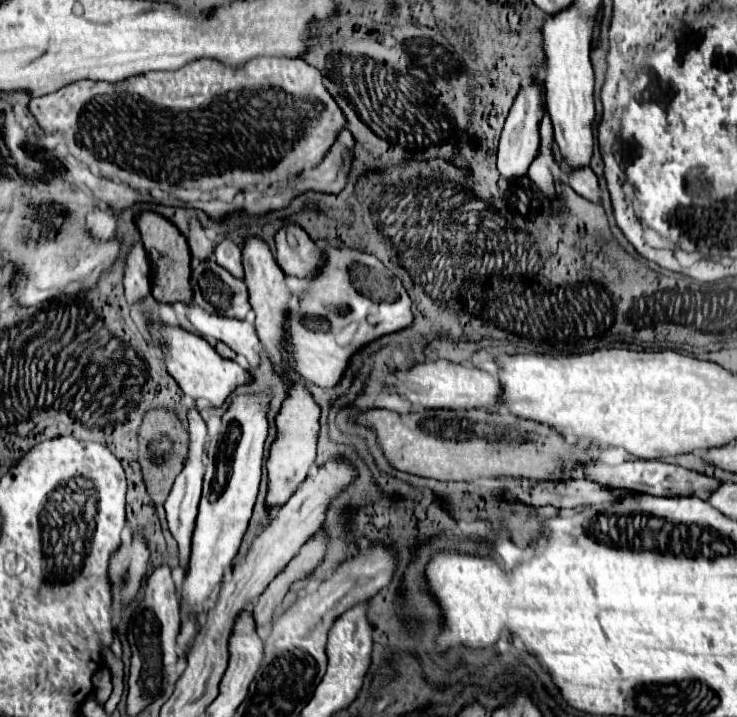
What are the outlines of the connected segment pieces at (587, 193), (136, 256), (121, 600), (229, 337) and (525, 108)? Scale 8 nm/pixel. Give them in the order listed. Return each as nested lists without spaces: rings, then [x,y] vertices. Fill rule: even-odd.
[[[590,166],[566,170],[566,172],[562,172],[562,176],[564,176],[564,180],[568,182],[568,186],[572,186],[580,196],[584,196],[586,200],[592,200],[592,202],[600,202],[598,178],[596,178],[596,174],[590,170]]]
[[[132,246],[126,254],[126,266],[124,266],[124,290],[128,296],[128,302],[136,302],[144,298],[150,292],[150,266],[144,248]]]
[[[142,536],[126,538],[120,550],[110,560],[110,578],[112,578],[112,594],[114,594],[114,610],[128,604],[140,590],[140,582],[146,572],[150,552],[144,544]],[[118,584],[122,588],[118,590]]]
[[[190,302],[186,304],[186,318],[192,322],[196,332],[200,336],[212,336],[228,346],[232,346],[240,358],[244,358],[250,366],[258,366],[260,356],[256,352],[258,346],[258,334],[254,324],[246,320],[226,318],[218,314],[210,314],[202,310],[198,304]]]
[[[532,78],[524,90],[516,96],[510,114],[504,122],[504,130],[502,130],[502,138],[500,138],[500,146],[498,146],[498,170],[500,174],[504,174],[506,178],[518,178],[524,176],[528,172],[530,162],[536,158],[536,150],[540,146],[540,134],[538,134],[538,126],[542,122],[542,114],[544,114],[544,100],[542,100],[542,86]]]

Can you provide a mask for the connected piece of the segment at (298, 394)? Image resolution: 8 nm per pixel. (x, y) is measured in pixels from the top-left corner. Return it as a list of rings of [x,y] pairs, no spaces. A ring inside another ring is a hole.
[[[290,382],[290,398],[282,404],[280,414],[276,416],[278,424],[278,438],[272,444],[270,458],[266,462],[268,468],[268,506],[278,506],[284,504],[294,490],[298,488],[300,482],[308,476],[308,470],[314,464],[316,458],[316,434],[318,434],[318,418],[320,418],[320,408],[312,400],[310,392],[302,382]]]

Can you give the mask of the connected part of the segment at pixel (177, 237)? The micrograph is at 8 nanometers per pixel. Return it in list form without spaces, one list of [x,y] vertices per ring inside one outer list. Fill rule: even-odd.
[[[140,212],[136,218],[136,228],[140,230],[144,248],[150,256],[152,266],[152,296],[160,302],[190,302],[190,250],[186,244],[186,238],[180,234],[180,230],[164,216],[156,212]]]

